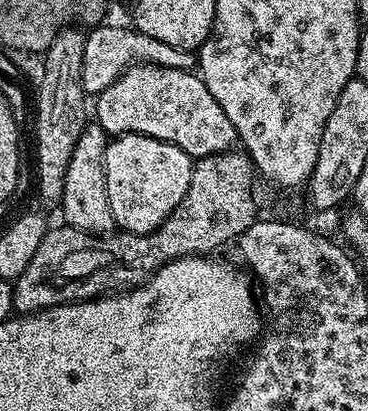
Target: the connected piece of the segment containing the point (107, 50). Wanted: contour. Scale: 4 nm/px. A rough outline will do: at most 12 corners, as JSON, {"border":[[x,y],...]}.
{"border":[[133,26],[86,32],[82,88],[97,94],[135,64],[185,72],[194,52]]}

